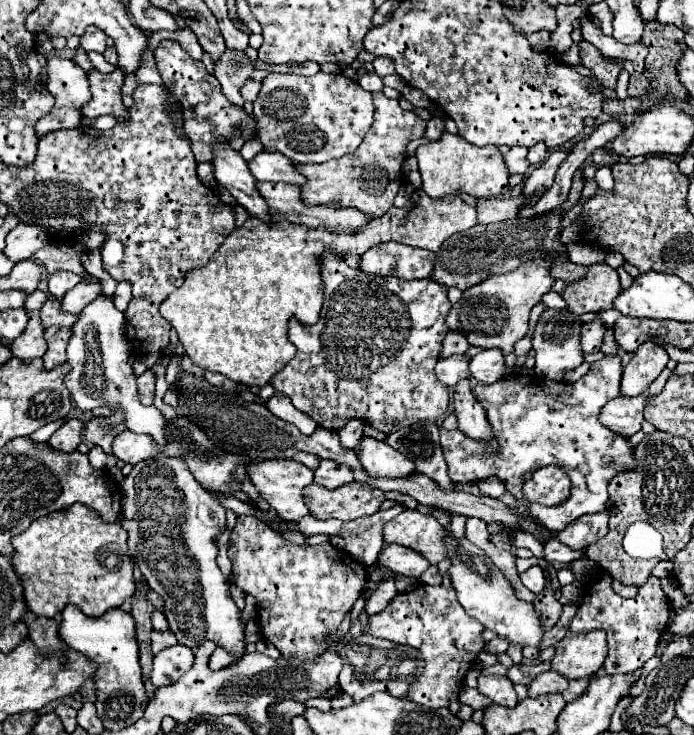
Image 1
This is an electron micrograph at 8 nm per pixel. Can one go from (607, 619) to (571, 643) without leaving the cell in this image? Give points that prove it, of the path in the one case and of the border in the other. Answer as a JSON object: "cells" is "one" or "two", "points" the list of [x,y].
{"cells":"two","points":[[569,631],[579,633],[589,632],[590,630],[595,629],[602,629],[606,631],[608,653],[604,660],[602,672]]}

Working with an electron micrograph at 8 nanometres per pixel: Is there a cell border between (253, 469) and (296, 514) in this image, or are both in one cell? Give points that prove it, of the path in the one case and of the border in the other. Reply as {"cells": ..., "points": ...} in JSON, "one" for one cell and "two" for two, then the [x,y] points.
{"cells":"one","points":[[269,473],[284,493]]}

